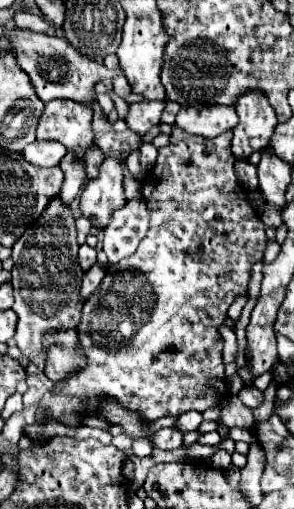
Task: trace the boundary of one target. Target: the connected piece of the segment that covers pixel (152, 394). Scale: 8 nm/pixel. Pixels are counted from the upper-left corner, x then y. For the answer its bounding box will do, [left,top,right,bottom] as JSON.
[39,129,267,427]

